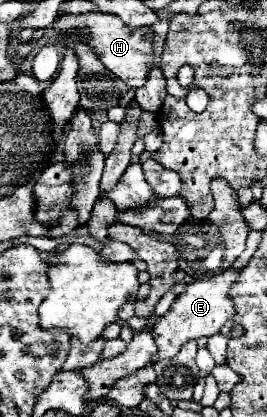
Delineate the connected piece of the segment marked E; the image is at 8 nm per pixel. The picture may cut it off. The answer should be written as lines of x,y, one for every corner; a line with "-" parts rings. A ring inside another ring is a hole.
228,268
220,276
194,280
192,284
188,284
186,292
182,292
172,302
170,310
152,322
152,334
154,334
154,342
160,350
160,360
176,356
180,346
186,344
188,340
198,340
200,336
212,336
212,334
220,332
220,328
226,324
226,320
234,318
234,304
226,296
226,292
232,288
236,278
238,278
238,272
-
154,328
156,328
156,332
154,332

